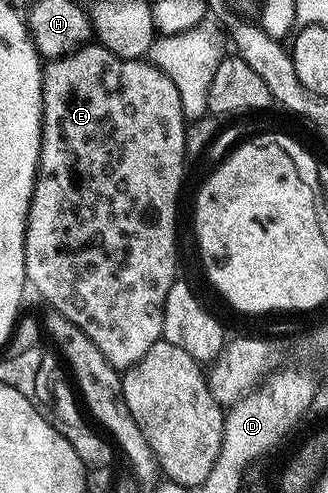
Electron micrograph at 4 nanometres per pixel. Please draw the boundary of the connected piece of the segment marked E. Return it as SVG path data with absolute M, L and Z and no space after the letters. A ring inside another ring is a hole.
M88 43L67 57L47 61L43 70L43 142L39 148L39 172L35 174L35 190L27 212L25 235L25 267L30 288L35 288L51 304L54 312L65 315L81 329L105 355L114 369L120 371L135 365L153 343L163 335L163 308L169 287L177 279L175 273L175 208L179 205L179 188L183 185L185 118L177 87L150 60L125 59L109 52L98 43Z

